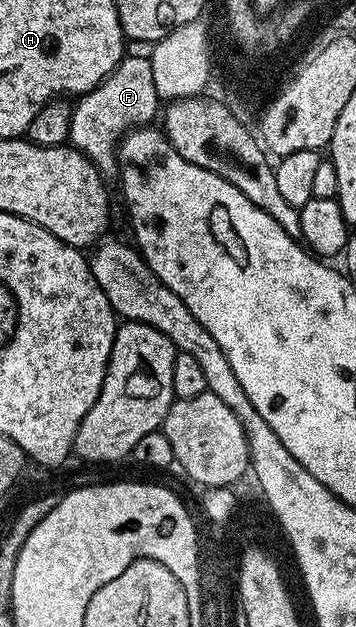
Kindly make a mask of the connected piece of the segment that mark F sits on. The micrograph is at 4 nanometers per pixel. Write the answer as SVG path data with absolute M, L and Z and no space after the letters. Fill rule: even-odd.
M150 57L121 58L115 70L95 89L81 95L77 102L72 109L69 143L91 159L92 165L105 181L117 181L122 169L117 154L120 138L124 136L126 129L149 123L146 121L155 114L160 105Z

